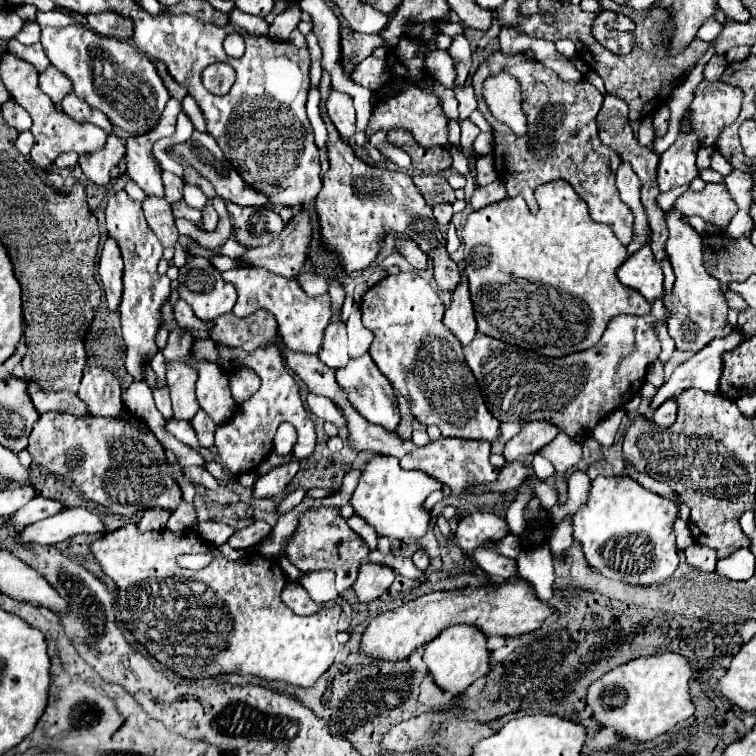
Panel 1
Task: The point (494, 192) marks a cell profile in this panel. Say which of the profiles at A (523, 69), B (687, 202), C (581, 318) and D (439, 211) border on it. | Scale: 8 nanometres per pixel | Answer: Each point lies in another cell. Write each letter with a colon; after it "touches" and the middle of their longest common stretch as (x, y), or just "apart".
A: touches (504, 186)
B: apart
C: touches (489, 204)
D: apart

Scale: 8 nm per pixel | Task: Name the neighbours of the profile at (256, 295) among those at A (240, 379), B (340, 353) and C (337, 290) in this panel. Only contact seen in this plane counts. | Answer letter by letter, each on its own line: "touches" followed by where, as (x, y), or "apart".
A: apart
B: touches (324, 333)
C: touches (330, 302)

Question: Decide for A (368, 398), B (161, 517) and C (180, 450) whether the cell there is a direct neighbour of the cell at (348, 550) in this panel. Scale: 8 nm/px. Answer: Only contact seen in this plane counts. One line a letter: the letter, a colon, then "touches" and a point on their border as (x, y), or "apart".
A: apart
B: apart
C: apart

